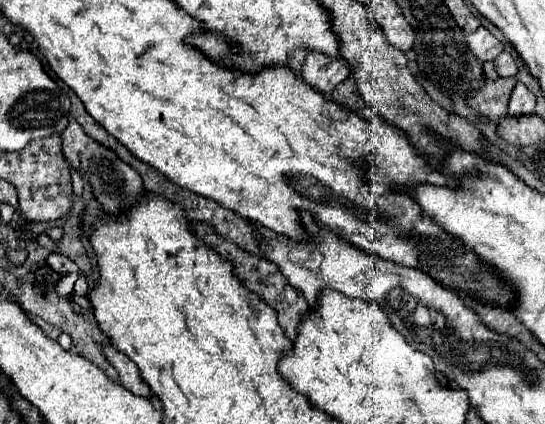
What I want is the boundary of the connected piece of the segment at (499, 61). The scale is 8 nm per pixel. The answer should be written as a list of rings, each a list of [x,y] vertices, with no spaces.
[[[508,51],[500,53],[500,55],[494,59],[494,67],[496,67],[496,71],[498,71],[500,77],[514,77],[514,75],[518,73],[518,65],[516,65],[514,57],[512,57]]]

